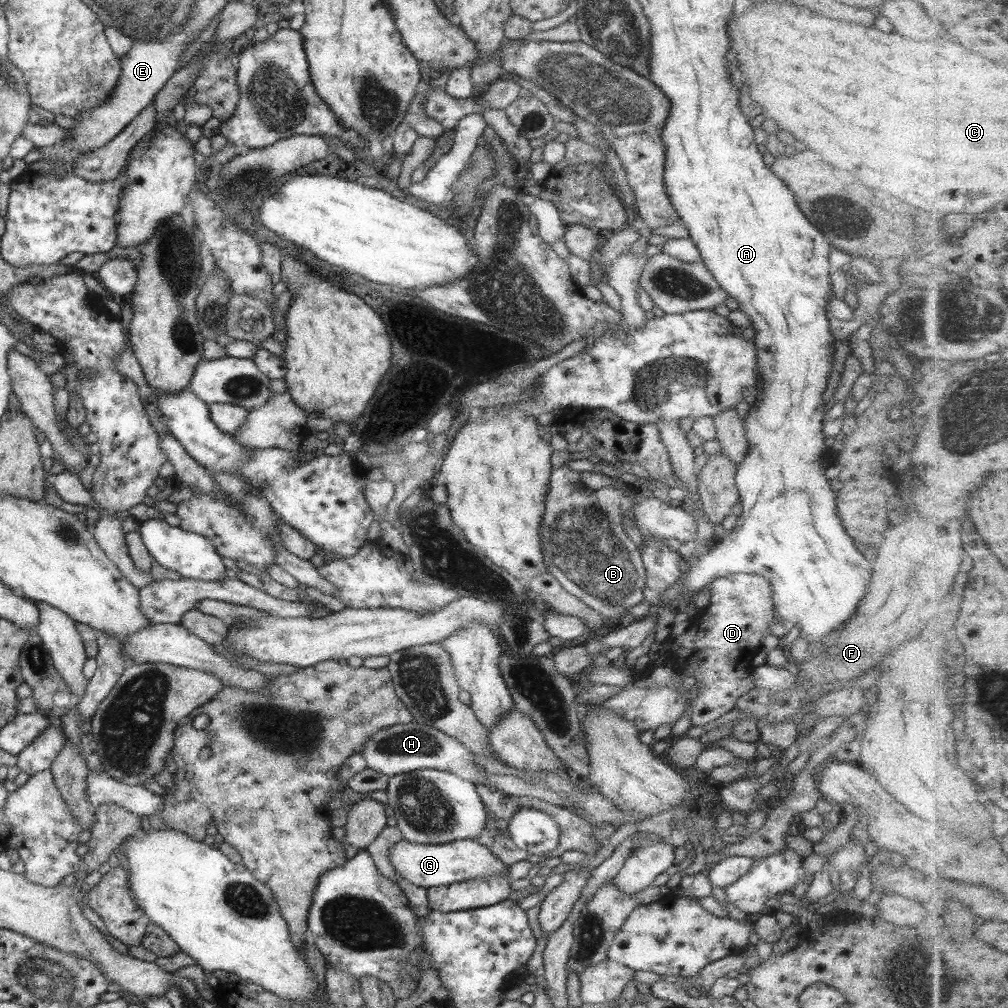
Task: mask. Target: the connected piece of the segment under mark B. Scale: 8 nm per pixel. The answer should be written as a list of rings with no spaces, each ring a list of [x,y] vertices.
[[[569,465],[552,469],[549,491],[545,500],[546,511],[539,528],[544,562],[548,572],[554,576],[562,588],[579,598],[592,610],[599,612],[604,620],[624,618],[628,616],[630,608],[644,601],[643,592],[646,588],[646,571],[641,553],[623,528],[625,515],[631,513],[635,507],[635,500],[610,485],[605,486],[602,491],[585,488],[585,492],[582,492],[579,490],[584,485],[581,481],[581,473],[576,472]]]

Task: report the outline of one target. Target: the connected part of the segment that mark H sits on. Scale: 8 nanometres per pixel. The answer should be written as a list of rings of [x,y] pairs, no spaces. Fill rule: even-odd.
[[[414,720],[373,732],[370,740],[364,744],[361,754],[366,759],[367,768],[388,778],[414,771],[437,769],[453,773],[476,786],[484,783],[485,770],[474,762],[474,756],[464,747],[464,744],[433,726],[418,724]]]

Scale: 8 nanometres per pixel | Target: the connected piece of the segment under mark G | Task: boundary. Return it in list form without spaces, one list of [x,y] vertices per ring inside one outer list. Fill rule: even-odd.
[[[402,839],[389,848],[389,859],[397,875],[411,884],[426,888],[455,884],[502,875],[509,877],[509,866],[497,859],[487,846],[474,839],[455,840],[446,844],[416,844]]]

